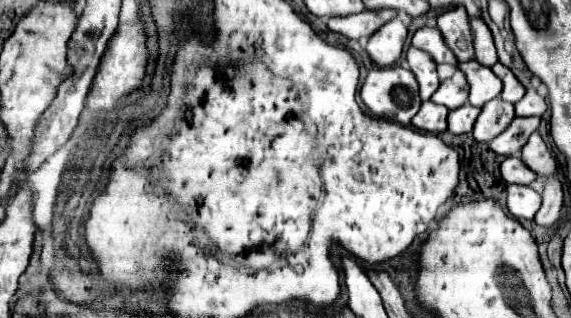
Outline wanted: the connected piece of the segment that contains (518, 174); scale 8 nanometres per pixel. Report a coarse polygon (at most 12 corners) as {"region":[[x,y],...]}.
{"region":[[505,157],[501,175],[507,183],[529,185],[537,175],[519,157]]}

